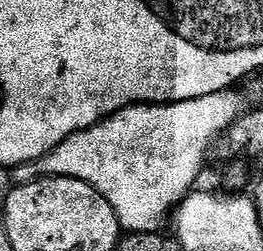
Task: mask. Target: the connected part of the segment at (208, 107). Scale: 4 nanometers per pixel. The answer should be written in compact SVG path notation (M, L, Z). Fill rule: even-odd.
M227 89L212 93L208 97L189 99L179 103L155 103L123 107L114 115L94 123L88 129L78 131L65 139L56 149L52 149L42 159L34 163L24 163L17 168L17 178L22 181L67 175L69 179L79 179L92 185L112 205L118 218L118 226L126 233L154 233L162 222L171 218L178 204L195 190L198 174L206 163L206 154L220 136L243 114L244 106L238 100L237 90Z

